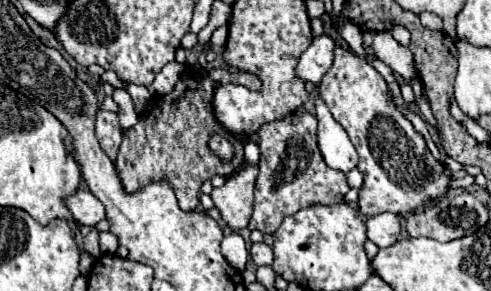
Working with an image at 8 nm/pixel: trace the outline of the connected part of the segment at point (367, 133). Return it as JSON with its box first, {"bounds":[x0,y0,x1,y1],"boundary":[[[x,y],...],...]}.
{"bounds":[318,46,450,214],"boundary":[[[336,46],[334,64],[322,78],[318,92],[334,120],[348,132],[360,156],[358,168],[364,172],[358,200],[360,214],[404,214],[420,206],[424,200],[448,192],[450,178],[442,174],[442,164],[430,154],[424,138],[414,130],[414,126],[396,110],[384,78],[368,62],[350,50]]]}

